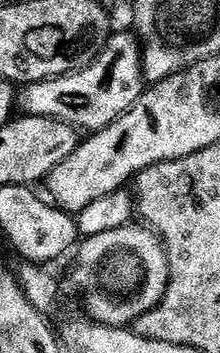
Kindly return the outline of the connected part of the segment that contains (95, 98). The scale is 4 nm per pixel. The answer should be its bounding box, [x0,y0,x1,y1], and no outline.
[18,32,146,133]

